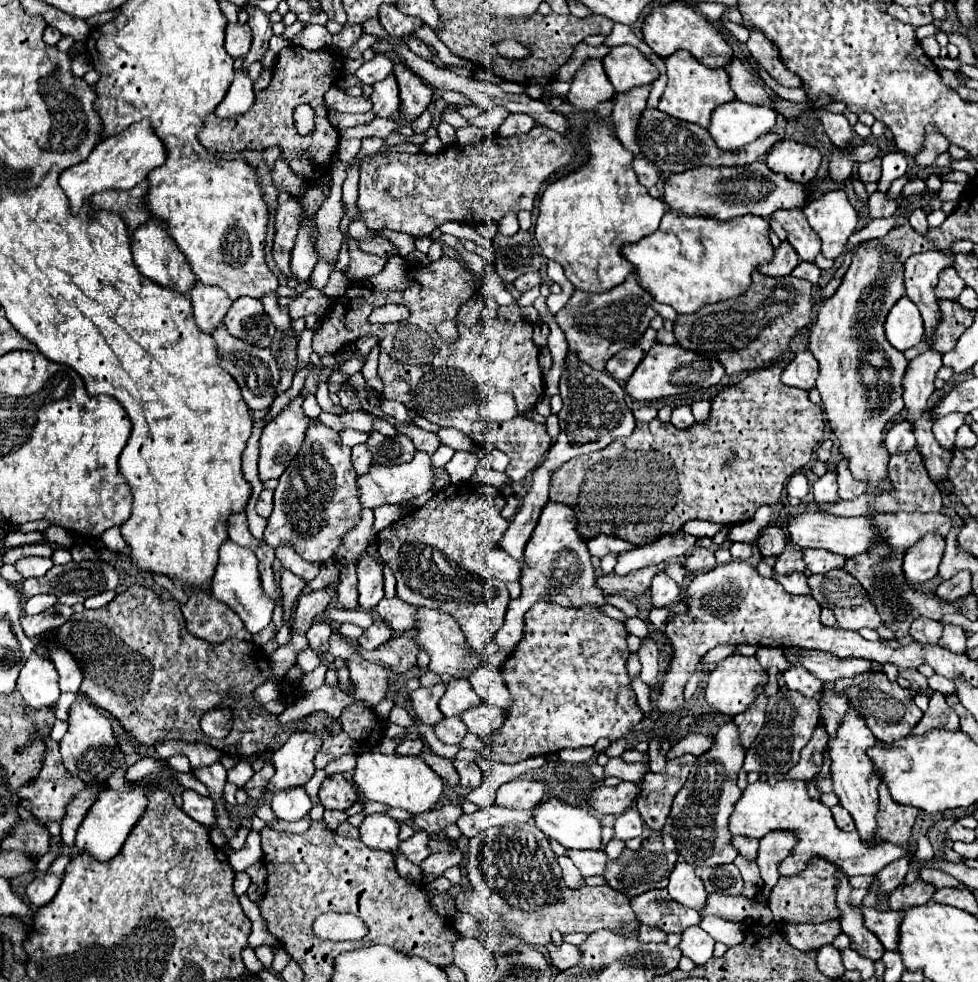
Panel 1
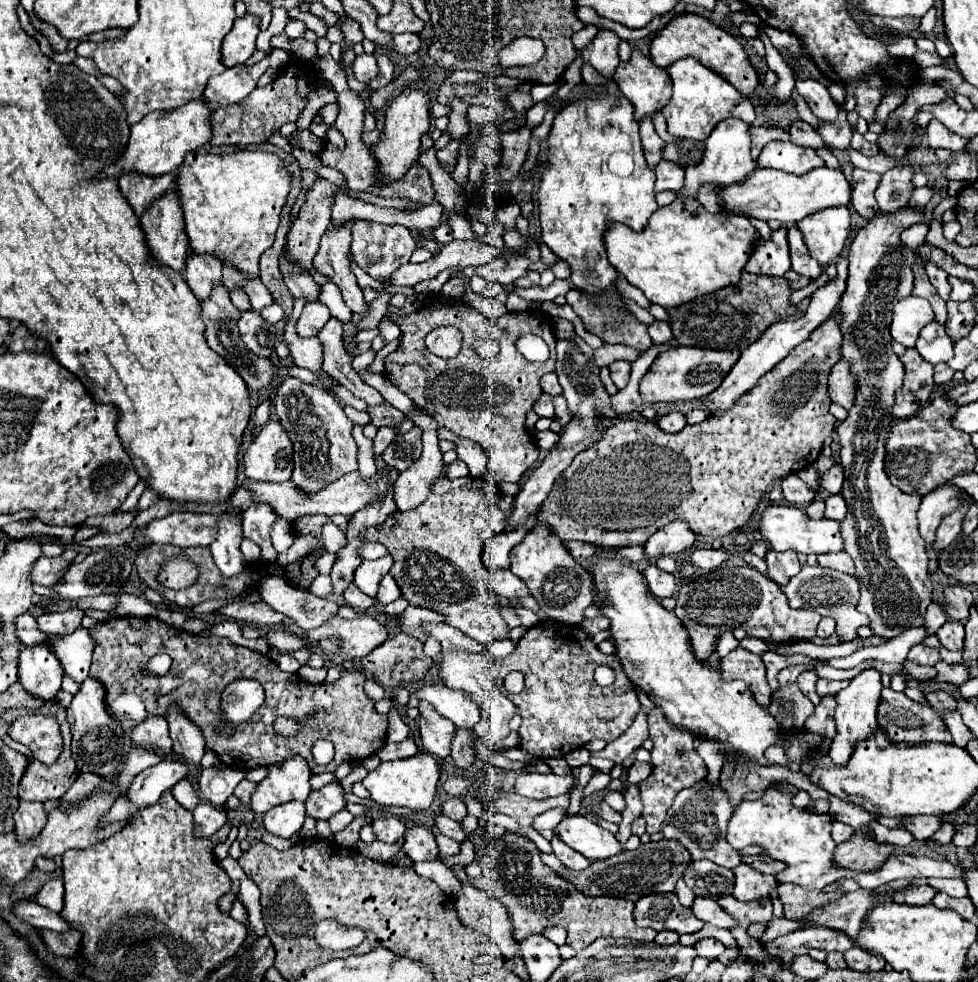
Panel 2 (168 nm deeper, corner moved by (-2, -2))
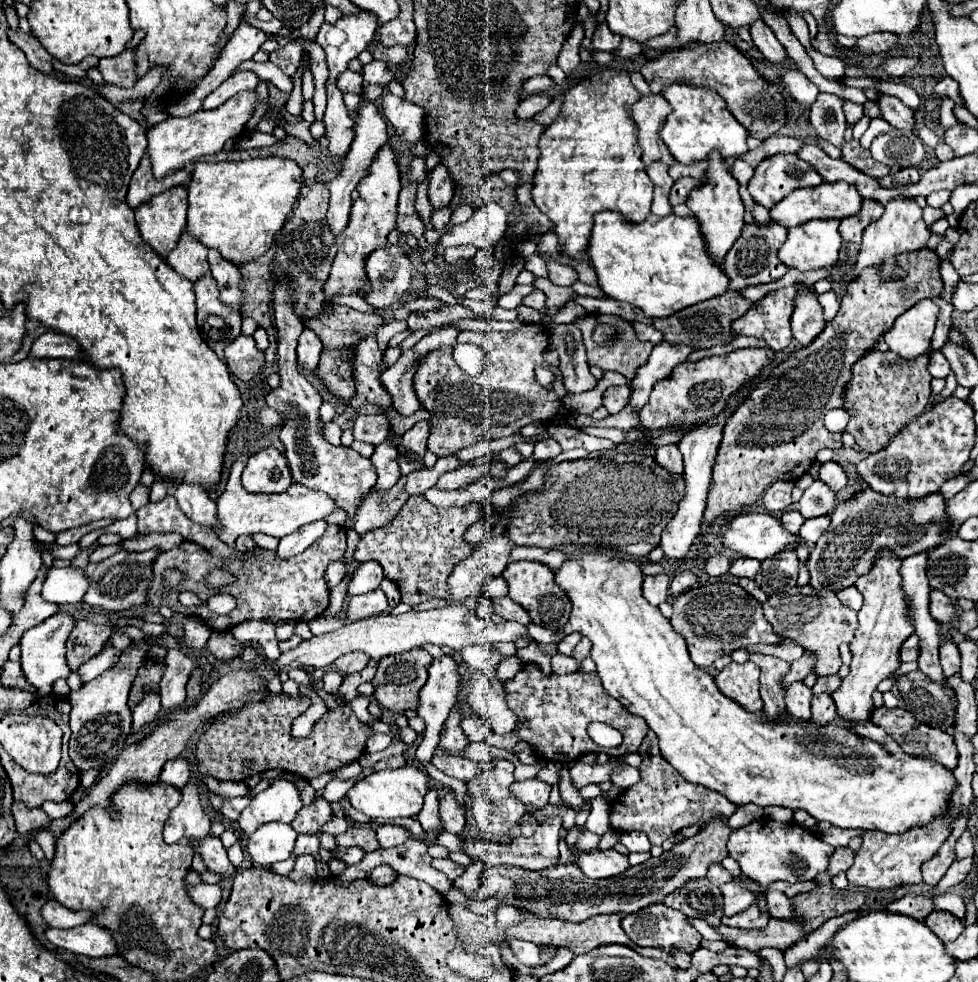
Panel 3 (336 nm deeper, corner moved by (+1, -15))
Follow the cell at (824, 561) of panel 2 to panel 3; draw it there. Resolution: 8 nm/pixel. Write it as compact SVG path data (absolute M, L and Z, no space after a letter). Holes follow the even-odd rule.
M852 586L852 588L846 588L846 590L840 590L840 594L838 594L838 598L840 598L840 602L844 604L844 606L848 606L848 608L852 608L852 610L860 610L862 608L862 604L864 604L864 598L860 596L860 592Z

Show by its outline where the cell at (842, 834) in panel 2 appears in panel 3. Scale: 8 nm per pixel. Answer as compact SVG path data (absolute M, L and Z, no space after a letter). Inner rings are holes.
M838 848L832 858L830 858L830 866L828 866L828 876L834 878L840 872L846 872L852 866L852 856L854 852L850 848Z

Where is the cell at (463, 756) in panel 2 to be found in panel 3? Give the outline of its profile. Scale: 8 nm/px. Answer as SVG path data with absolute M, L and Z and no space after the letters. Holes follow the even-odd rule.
M456 702L444 722L444 730L440 736L440 746L450 750L454 756L458 756L458 752L468 746L468 740L464 740L460 722L462 722L462 710L460 710L460 702Z

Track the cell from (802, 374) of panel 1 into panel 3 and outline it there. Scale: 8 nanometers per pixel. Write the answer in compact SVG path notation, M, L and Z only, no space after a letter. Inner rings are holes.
M872 350L868 356L860 358L852 366L852 388L848 388L848 410L854 408L858 416L850 418L846 432L856 438L856 444L874 454L882 450L906 424L916 420L930 402L930 372L928 372L928 356L922 354L918 358L906 360L894 352Z

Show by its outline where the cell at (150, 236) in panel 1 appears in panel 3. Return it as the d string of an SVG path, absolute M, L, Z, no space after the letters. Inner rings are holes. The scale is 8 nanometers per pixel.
M174 186L150 198L140 204L134 214L144 242L150 244L156 254L166 256L176 248L174 244L186 228L186 186Z

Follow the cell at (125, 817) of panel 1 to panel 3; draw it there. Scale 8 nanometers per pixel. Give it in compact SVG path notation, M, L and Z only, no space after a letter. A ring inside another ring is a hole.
M176 756L172 760L168 760L162 768L162 774L160 774L160 782L166 782L166 784L172 784L174 788L184 788L184 784L188 782L190 778L190 770L188 770L188 762L186 758L182 756Z

